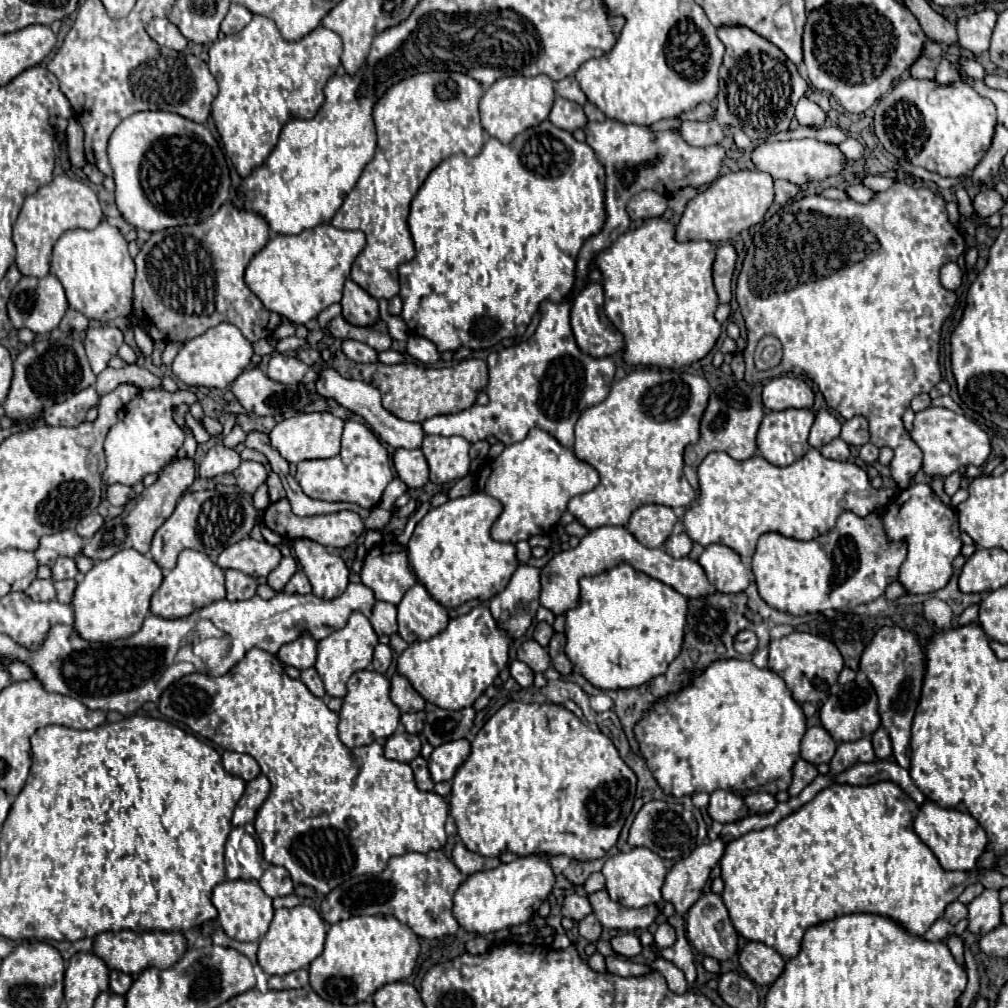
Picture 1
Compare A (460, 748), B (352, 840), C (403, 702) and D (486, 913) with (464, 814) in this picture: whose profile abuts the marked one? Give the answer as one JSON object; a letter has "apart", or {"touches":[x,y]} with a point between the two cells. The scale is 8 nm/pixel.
{"A":{"touches":[463,762]},"B":{"touches":[448,808]},"C":"apart","D":{"touches":[536,854]}}

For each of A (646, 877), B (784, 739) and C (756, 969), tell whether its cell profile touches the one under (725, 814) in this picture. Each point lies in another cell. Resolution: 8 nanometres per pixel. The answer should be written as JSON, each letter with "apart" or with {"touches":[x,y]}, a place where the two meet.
{"A":"apart","B":{"touches":[728,790]},"C":"apart"}

